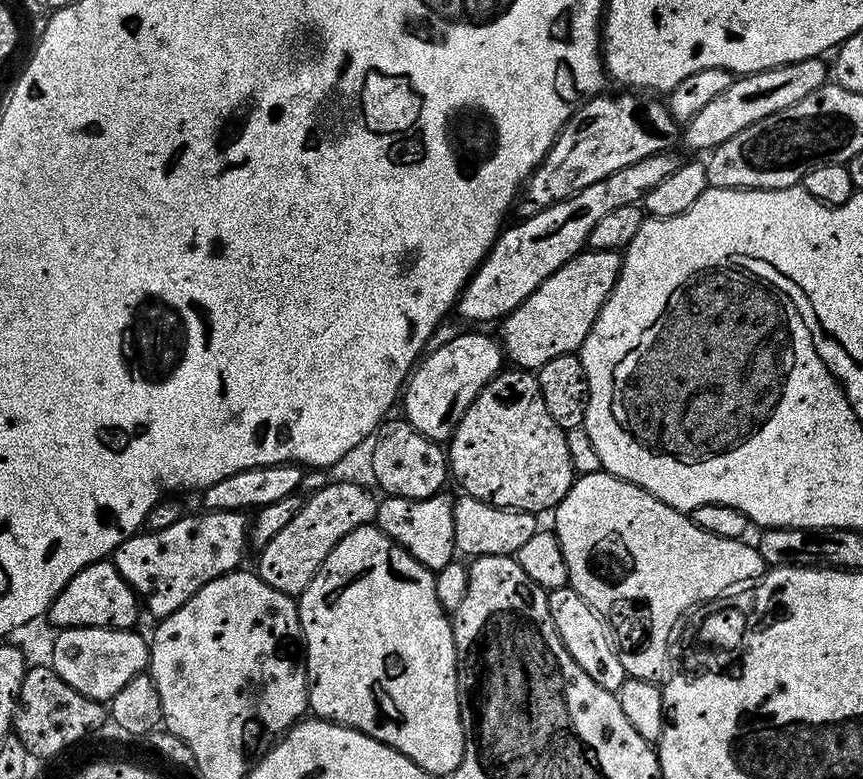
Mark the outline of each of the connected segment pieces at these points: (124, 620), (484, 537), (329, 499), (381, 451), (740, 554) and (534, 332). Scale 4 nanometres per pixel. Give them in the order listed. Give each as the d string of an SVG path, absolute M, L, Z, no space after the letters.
M105 558L88 564L54 598L48 607L46 620L53 624L53 629L65 628L122 628L132 630L137 627L136 619L142 616L142 605L136 591L118 574L111 559Z
M467 494L457 495L452 502L454 510L454 542L457 553L465 552L468 558L478 556L515 556L528 539L538 530L537 513L523 512L517 508L499 508L491 500L479 500Z
M344 481L334 482L317 489L305 499L298 514L294 514L294 518L290 518L290 522L286 522L286 527L278 530L278 534L274 534L274 538L270 538L270 542L266 542L266 546L259 549L258 574L267 584L274 586L274 590L293 598L301 596L306 590L306 586L310 586L314 574L318 574L322 562L326 562L326 554L330 554L330 550L334 550L334 546L338 546L338 542L342 538L346 538L346 534L350 534L350 530L375 521L378 500L377 497L374 498L371 495L373 493L369 489Z
M403 418L385 419L371 441L374 450L375 487L384 496L421 500L437 495L444 483L449 483L450 469L445 449L437 441L426 438Z
M603 470L577 475L566 498L556 505L554 515L554 531L562 546L562 558L566 558L568 584L586 598L598 615L604 617L614 637L618 662L622 662L625 677L659 681L665 675L670 641L686 606L694 606L694 601L712 596L712 592L720 592L724 584L758 578L766 571L755 543L747 544L744 538L718 538L718 534L699 528L691 515L654 498L637 484Z
M585 250L570 258L570 262L558 266L558 270L554 270L554 274L550 274L550 278L546 278L546 282L542 282L542 286L538 286L538 290L526 298L526 302L522 302L509 316L499 321L498 343L505 357L512 360L515 367L539 370L546 362L550 362L550 358L579 353L580 347L586 342L586 334L590 334L590 326L594 326L606 298L614 290L616 279L620 277L621 259L620 252Z

